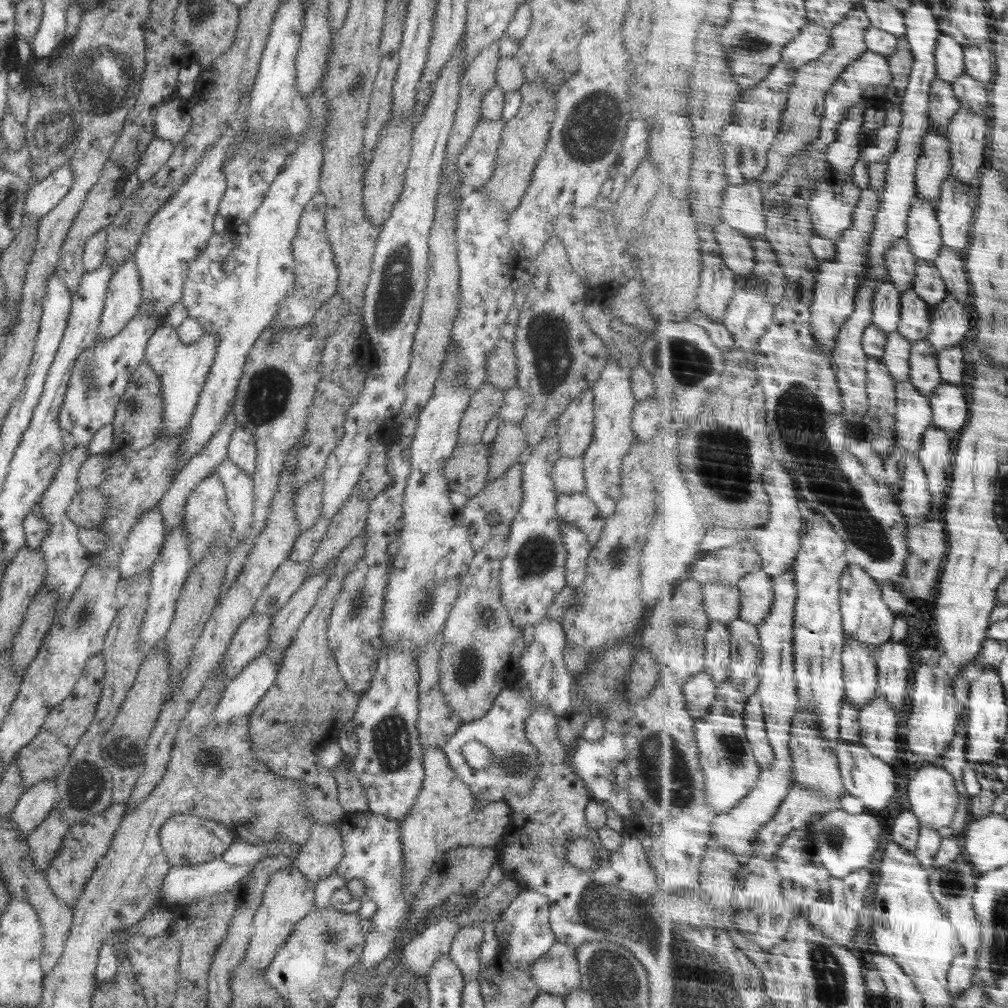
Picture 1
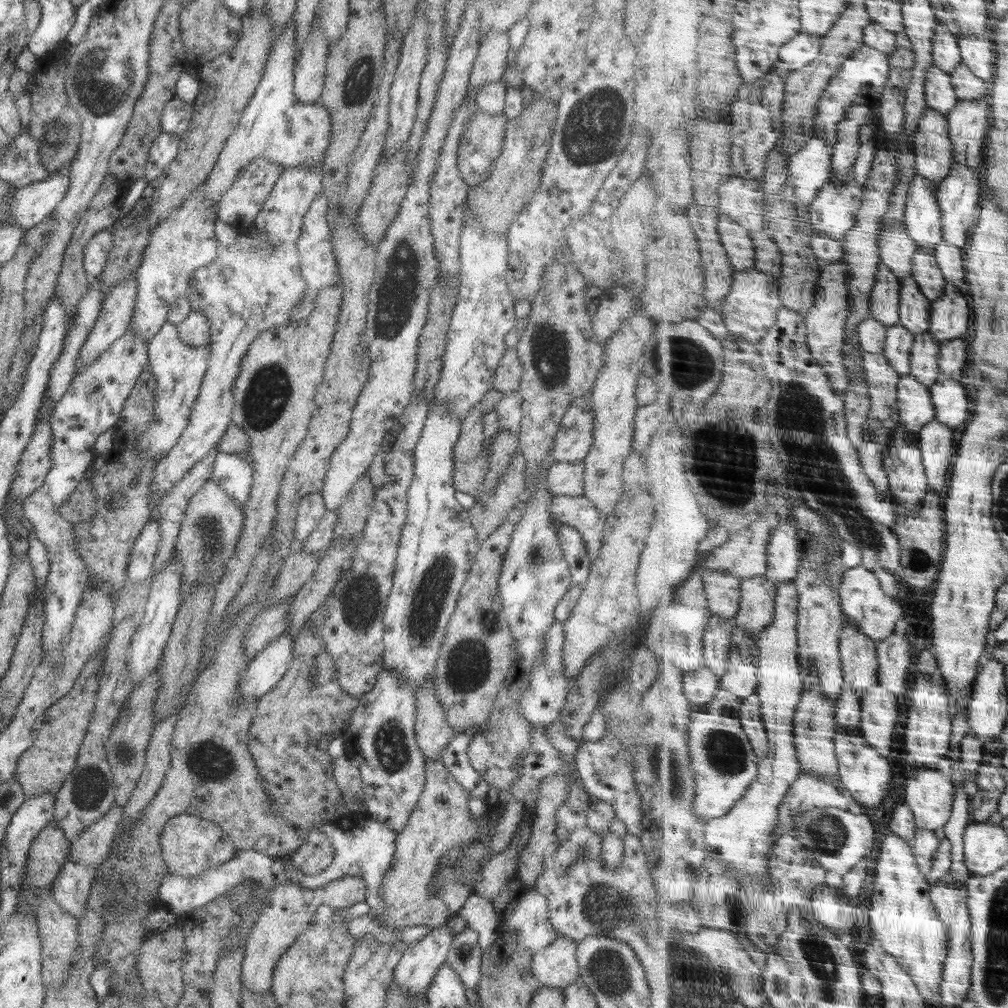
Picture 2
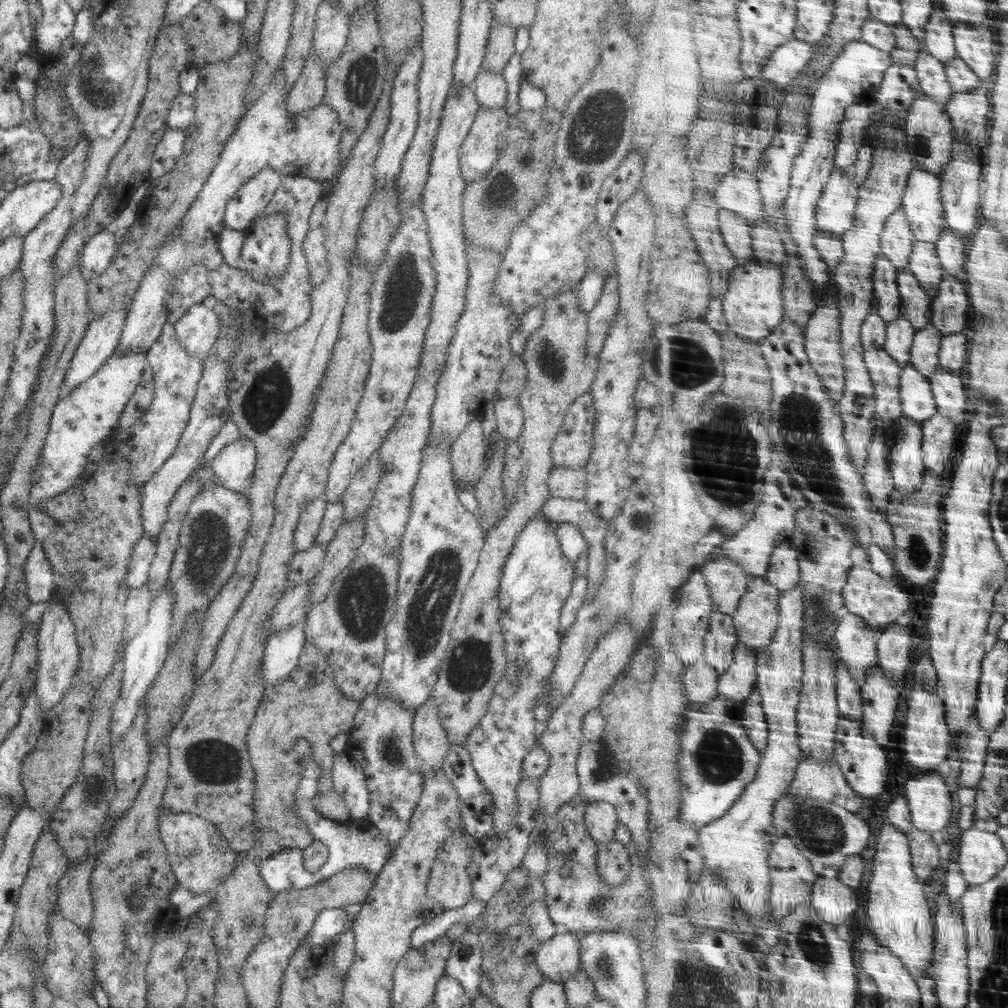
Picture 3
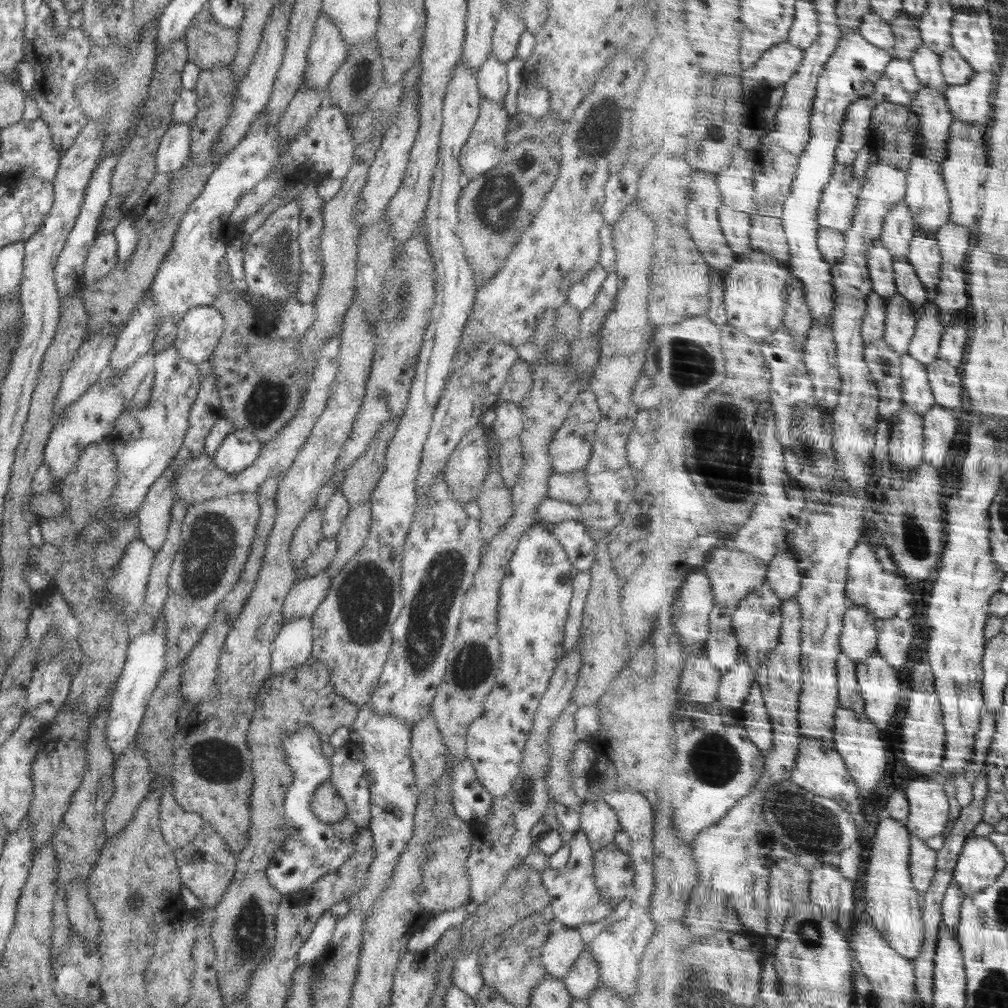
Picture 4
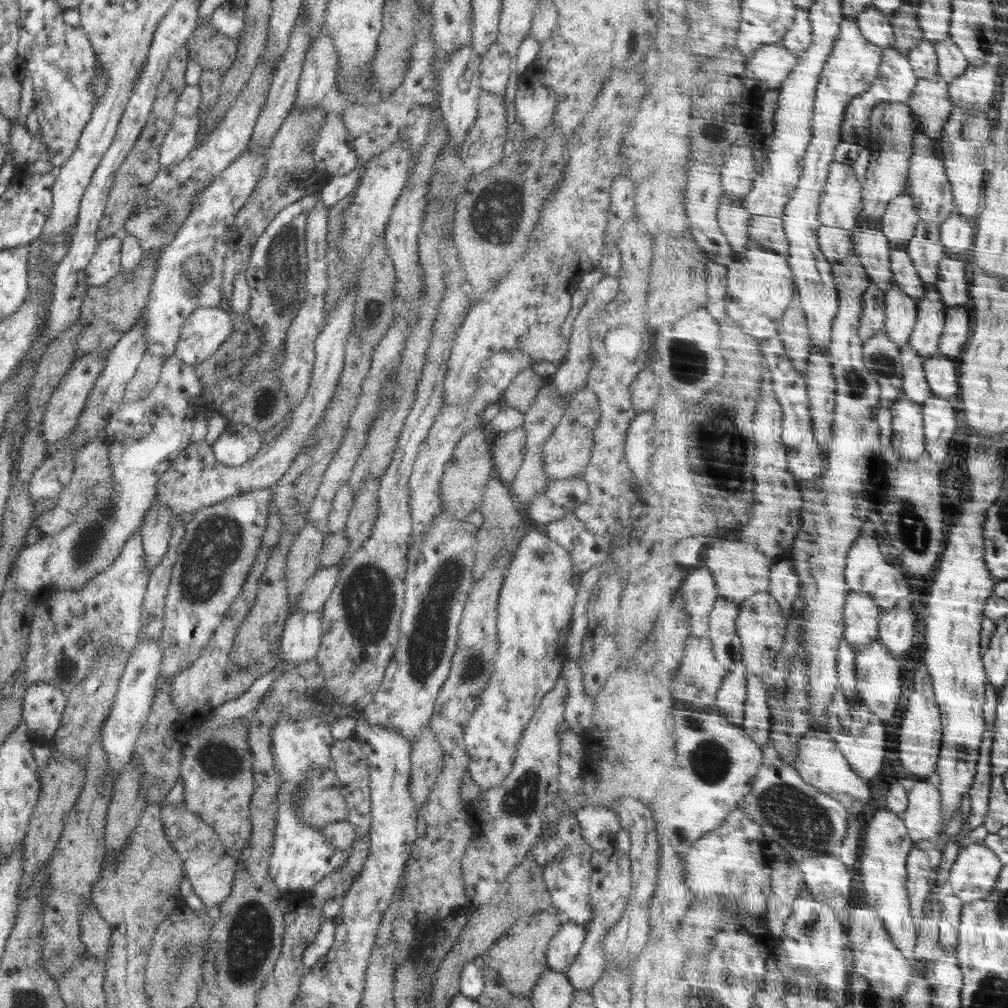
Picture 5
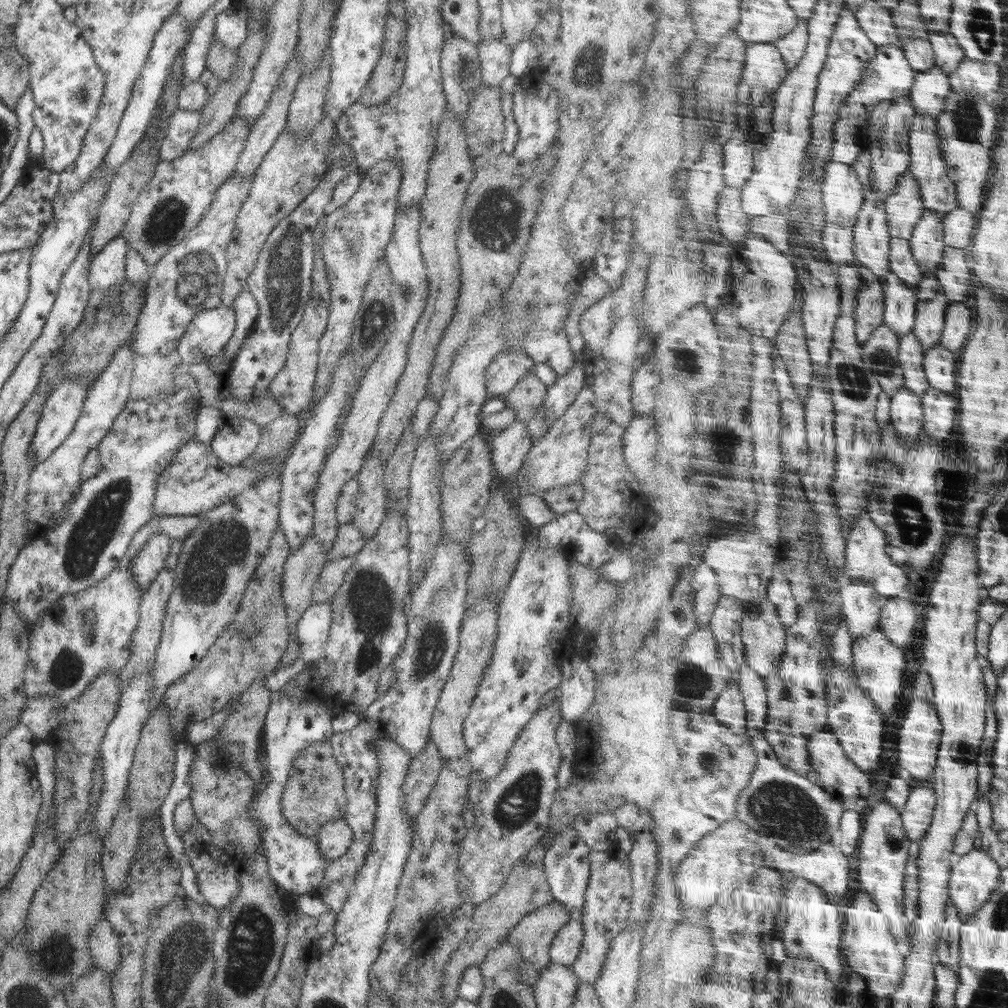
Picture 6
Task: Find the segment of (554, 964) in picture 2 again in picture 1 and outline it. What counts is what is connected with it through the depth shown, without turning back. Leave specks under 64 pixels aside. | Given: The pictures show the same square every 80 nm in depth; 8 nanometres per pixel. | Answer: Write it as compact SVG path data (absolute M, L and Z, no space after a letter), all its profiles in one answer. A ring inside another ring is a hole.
M556 941L528 972L541 993L565 997L581 987L576 948L565 943Z

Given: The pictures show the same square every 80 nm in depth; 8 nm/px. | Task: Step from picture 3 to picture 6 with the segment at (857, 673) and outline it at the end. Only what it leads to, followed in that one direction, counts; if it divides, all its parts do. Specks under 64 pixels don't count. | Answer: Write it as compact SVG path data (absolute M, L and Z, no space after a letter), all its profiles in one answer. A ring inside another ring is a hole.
M858 579L856 583L848 582L844 584L841 590L841 596L843 597L843 614L847 617L850 632L855 639L866 634L872 634L881 626L881 616L889 599L882 597L882 595L876 591L876 588L872 585L872 581L868 581L868 579Z

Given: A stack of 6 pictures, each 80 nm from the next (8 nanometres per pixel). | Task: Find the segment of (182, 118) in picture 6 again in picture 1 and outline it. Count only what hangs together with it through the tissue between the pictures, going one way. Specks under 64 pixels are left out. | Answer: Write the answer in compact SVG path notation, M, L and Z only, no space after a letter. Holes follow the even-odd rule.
M155 137L150 141L137 162L138 166L135 170L137 179L143 183L152 178L168 158L170 158L170 155L174 152L174 147L173 142L164 138Z

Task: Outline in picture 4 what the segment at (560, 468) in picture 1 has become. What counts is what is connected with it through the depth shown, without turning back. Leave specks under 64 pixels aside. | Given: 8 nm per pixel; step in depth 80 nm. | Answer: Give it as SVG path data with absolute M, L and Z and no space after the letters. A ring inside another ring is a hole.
M585 470L570 474L552 474L549 479L547 497L562 500L579 506L589 499L588 482Z

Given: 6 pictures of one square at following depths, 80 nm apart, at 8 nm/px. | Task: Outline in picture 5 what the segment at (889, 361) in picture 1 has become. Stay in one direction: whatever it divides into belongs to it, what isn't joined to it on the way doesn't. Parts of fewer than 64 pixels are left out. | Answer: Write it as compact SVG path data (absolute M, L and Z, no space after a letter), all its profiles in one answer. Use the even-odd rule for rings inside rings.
M894 281L887 293L887 321L885 330L903 349L913 337L919 321L920 298L912 298Z

